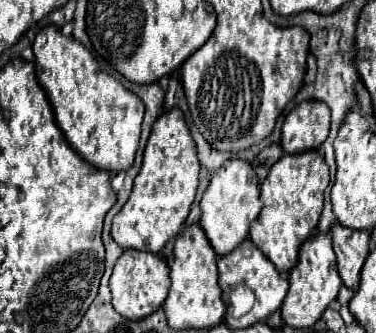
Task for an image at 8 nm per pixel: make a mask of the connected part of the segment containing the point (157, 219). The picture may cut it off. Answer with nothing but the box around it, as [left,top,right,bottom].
[111,109,199,253]

